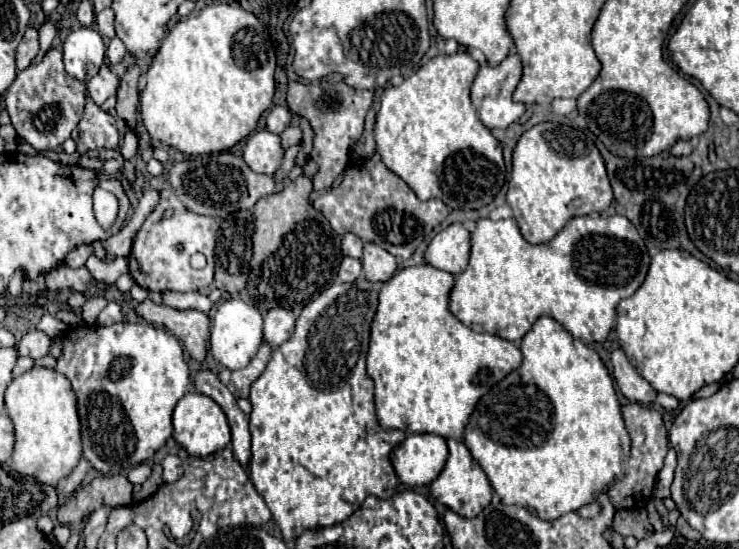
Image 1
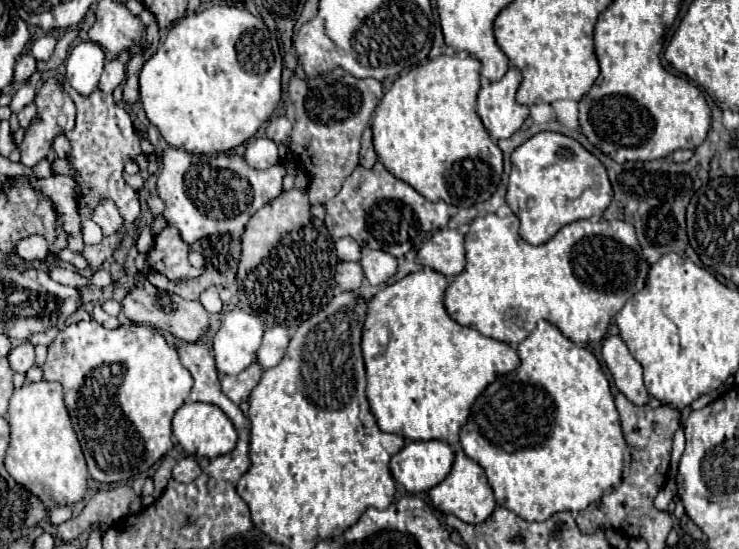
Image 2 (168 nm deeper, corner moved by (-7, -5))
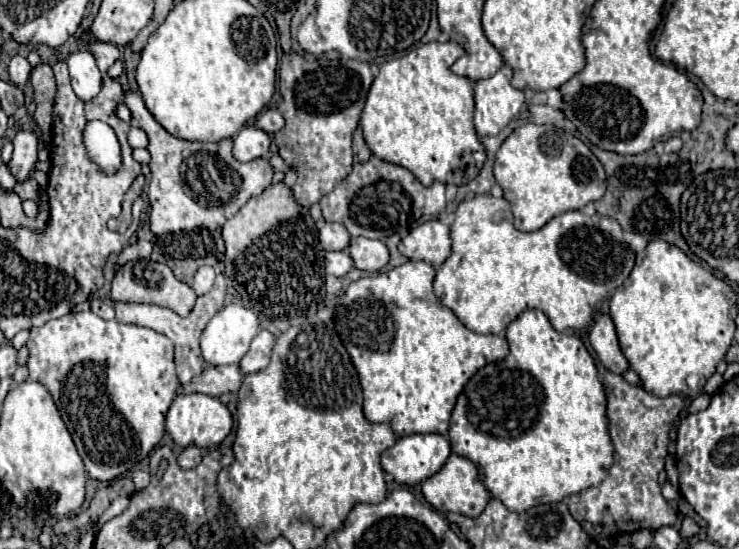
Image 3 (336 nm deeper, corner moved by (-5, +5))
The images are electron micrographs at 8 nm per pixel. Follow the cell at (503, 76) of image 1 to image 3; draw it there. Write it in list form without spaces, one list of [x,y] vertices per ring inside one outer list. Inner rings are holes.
[[[502,65],[500,71],[488,79],[480,79],[474,85],[474,125],[480,137],[498,135],[524,105],[524,91],[510,85],[512,69]]]

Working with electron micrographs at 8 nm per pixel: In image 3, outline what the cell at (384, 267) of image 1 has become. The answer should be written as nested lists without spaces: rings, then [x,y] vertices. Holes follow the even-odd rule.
[[[354,237],[350,241],[350,255],[354,259],[354,265],[368,273],[380,271],[382,267],[388,265],[390,259],[388,247],[382,241],[366,237]]]

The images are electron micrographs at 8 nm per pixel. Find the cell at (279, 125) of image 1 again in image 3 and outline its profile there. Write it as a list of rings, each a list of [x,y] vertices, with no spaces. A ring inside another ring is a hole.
[[[266,109],[264,113],[260,113],[256,117],[256,127],[270,133],[270,135],[274,135],[284,127],[284,117],[276,109]]]

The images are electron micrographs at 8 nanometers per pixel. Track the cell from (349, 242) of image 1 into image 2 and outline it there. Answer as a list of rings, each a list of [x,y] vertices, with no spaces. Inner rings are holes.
[[[338,239],[334,243],[334,251],[340,261],[358,261],[360,259],[360,245],[354,239]]]

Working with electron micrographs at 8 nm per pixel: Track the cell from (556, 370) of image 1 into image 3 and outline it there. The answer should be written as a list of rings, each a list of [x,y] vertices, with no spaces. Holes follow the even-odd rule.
[[[532,309],[532,311],[524,311],[516,321],[512,321],[508,325],[506,339],[508,339],[508,345],[510,345],[510,353],[500,363],[496,363],[496,367],[498,367],[496,375],[490,375],[490,365],[486,369],[480,369],[466,383],[462,393],[458,395],[458,401],[456,401],[456,407],[452,411],[452,419],[450,419],[450,443],[452,443],[452,449],[458,455],[462,455],[462,457],[470,459],[472,463],[476,463],[480,479],[484,481],[484,485],[492,493],[492,497],[500,499],[510,511],[522,513],[522,511],[526,511],[534,505],[562,501],[568,495],[576,495],[576,493],[582,493],[590,487],[598,487],[606,479],[606,473],[610,471],[610,465],[614,465],[614,445],[612,445],[610,433],[608,433],[606,391],[604,391],[604,385],[598,379],[598,369],[596,369],[594,359],[590,357],[588,349],[584,347],[584,343],[578,337],[574,337],[574,335],[566,337],[566,333],[556,331],[542,311]]]

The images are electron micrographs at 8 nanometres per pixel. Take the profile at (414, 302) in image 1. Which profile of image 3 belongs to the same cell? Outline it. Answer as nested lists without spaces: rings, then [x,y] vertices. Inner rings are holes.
[[[408,261],[388,273],[364,277],[348,287],[342,305],[336,305],[336,329],[346,345],[364,393],[364,415],[372,423],[388,423],[396,435],[442,433],[448,435],[450,413],[466,381],[490,361],[500,361],[508,353],[506,339],[470,331],[460,319],[442,307],[432,291],[434,267],[426,261]]]

